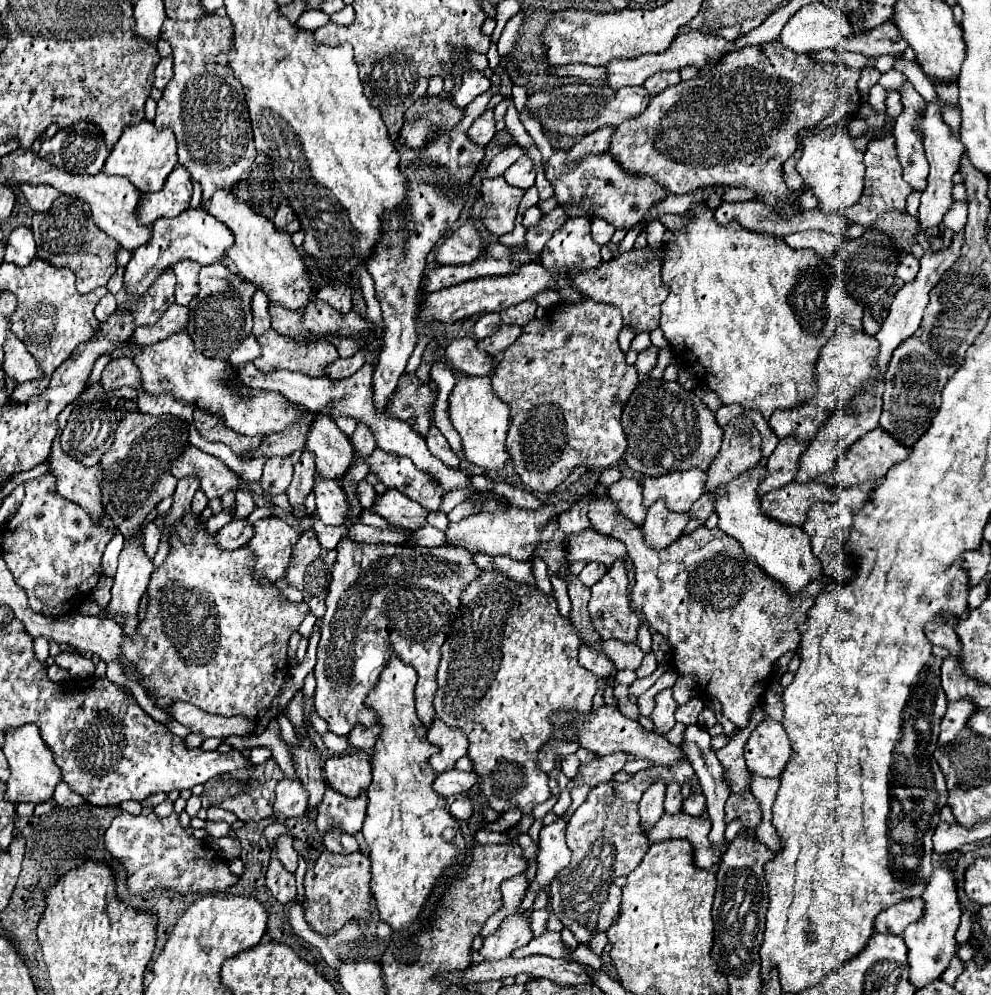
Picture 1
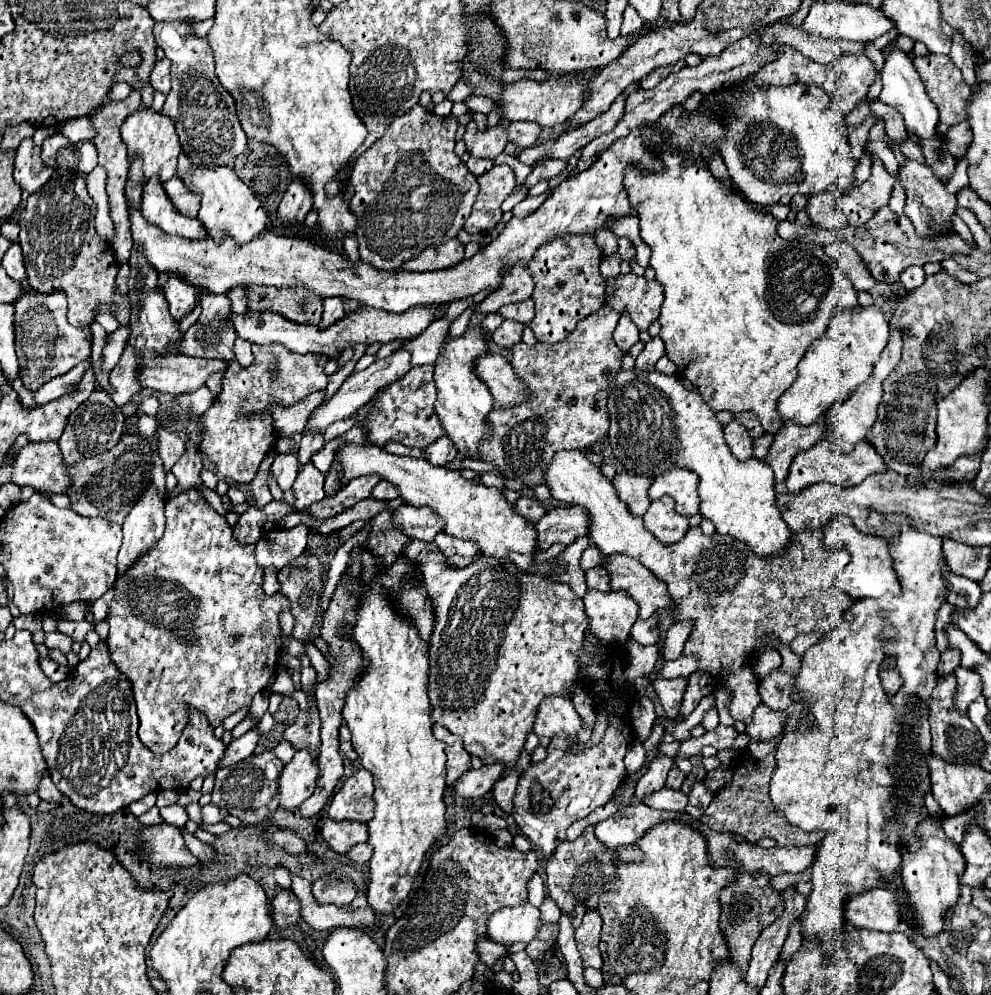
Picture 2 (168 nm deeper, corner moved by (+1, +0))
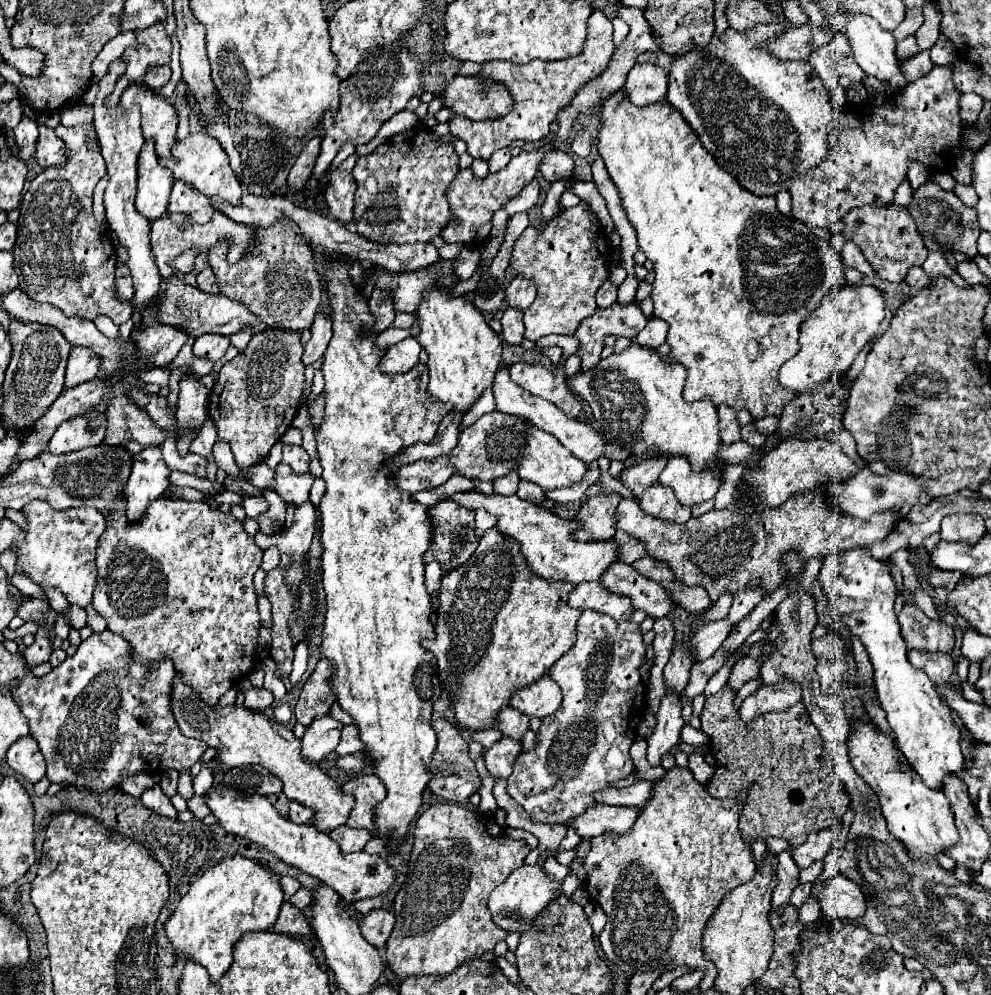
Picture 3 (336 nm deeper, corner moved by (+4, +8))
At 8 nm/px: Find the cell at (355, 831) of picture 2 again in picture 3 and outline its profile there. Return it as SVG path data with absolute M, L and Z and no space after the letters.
M339 826L329 832L329 838L339 844L341 852L359 852L359 850L363 850L365 842L371 838L371 832L363 830L363 828Z

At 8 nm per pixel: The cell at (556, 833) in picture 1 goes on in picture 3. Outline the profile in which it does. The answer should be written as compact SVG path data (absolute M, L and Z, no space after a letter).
M585 610L577 622L575 646L565 658L559 658L551 666L549 676L561 686L561 708L543 718L537 734L537 748L521 752L513 764L513 772L507 778L509 796L525 808L533 822L567 824L571 818L583 814L589 806L595 806L595 794L611 788L613 782L627 778L633 770L629 748L635 740L637 724L645 710L645 684L639 676L639 666L645 658L645 644L635 622L615 622L609 616Z

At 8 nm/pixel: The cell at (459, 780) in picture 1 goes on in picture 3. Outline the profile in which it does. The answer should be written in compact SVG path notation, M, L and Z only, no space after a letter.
M503 736L497 744L485 750L485 768L493 778L507 778L511 774L511 766L521 752L521 742Z

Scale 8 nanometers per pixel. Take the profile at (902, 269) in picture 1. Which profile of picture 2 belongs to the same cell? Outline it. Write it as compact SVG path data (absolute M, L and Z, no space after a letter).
M912 266L910 270L904 270L904 272L902 272L900 282L902 282L902 286L910 292L910 290L916 290L918 286L922 286L922 284L924 284L924 278L926 278L924 270L922 270L920 266Z

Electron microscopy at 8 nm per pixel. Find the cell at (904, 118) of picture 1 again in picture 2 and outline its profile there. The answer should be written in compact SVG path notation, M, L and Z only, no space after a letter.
M906 158L906 166L900 168L900 180L902 180L902 184L906 188L906 196L908 196L906 206L904 206L904 214L914 224L916 236L918 238L932 238L932 236L954 234L952 216L954 216L958 204L956 204L956 196L946 192L942 180L938 176L934 176L934 172L928 166L922 166L910 158Z

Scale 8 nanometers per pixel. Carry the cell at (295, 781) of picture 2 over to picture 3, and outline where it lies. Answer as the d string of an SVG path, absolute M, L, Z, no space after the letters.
M329 714L323 718L317 718L303 734L301 738L301 754L307 758L307 762L317 762L321 764L323 758L327 758L329 752L333 752L339 744L341 738L341 728L343 724Z

